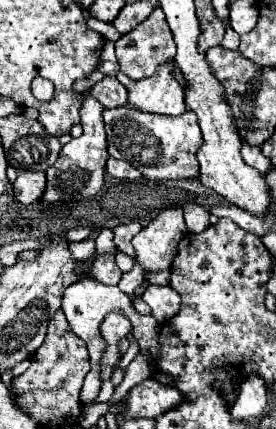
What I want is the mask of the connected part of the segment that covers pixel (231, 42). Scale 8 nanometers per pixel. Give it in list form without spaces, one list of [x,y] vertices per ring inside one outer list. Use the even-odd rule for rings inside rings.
[[[227,26],[227,32],[223,36],[223,44],[221,46],[227,48],[227,50],[237,50],[239,48],[239,34],[233,32],[231,26]]]

